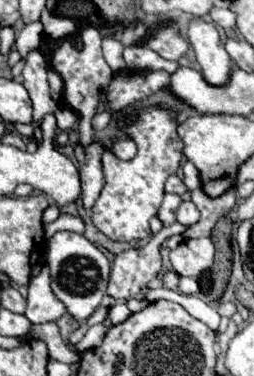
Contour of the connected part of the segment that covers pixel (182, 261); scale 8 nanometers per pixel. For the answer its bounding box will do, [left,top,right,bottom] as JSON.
[171,237,215,277]

